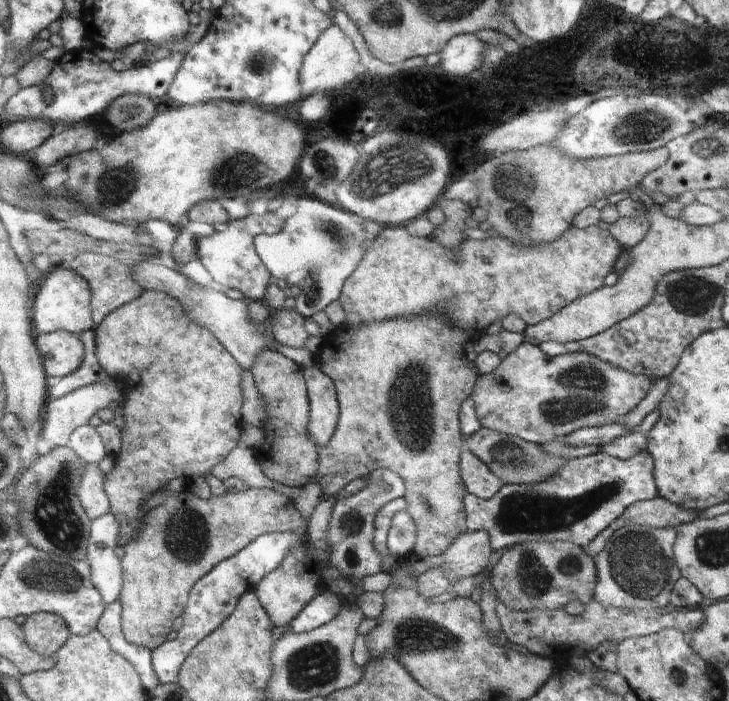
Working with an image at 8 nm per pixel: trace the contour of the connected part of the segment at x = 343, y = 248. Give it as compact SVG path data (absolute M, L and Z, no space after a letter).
M305 195L298 198L296 212L294 212L294 216L286 218L284 228L259 234L255 238L255 246L268 270L273 271L272 276L278 279L283 277L288 283L293 283L299 294L299 307L296 308L296 311L302 317L307 318L322 312L328 304L339 298L344 281L360 264L364 253L367 251L366 244L368 244L370 236L364 228L362 217L347 210L338 210L328 202L322 202L314 196L310 198L310 196Z

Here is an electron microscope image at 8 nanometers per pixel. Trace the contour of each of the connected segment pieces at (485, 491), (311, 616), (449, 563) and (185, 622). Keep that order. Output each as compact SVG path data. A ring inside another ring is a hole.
M472 451L463 452L462 466L463 480L468 492L478 498L492 498L507 484L478 455L472 454Z
M322 590L299 613L299 616L291 621L288 627L294 632L302 633L318 629L324 623L330 622L342 612L342 602L334 593L329 590Z
M486 530L467 531L442 553L442 572L451 582L454 578L475 576L488 566L494 551L491 535Z
M292 532L266 533L252 540L246 548L242 548L238 554L219 562L192 586L188 604L182 612L182 628L177 632L174 640L162 643L152 651L152 668L160 684L176 684L178 682L178 670L188 654L194 650L194 647L202 642L208 634L214 632L220 624L224 624L226 619L236 608L242 594L247 590L254 590L255 586L282 564L294 546L302 544L302 537Z

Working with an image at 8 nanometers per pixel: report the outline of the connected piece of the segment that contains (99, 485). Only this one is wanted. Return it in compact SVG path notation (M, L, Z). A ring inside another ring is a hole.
M89 463L82 476L78 496L92 521L112 513L113 506L107 492L107 475L102 472L99 464Z

